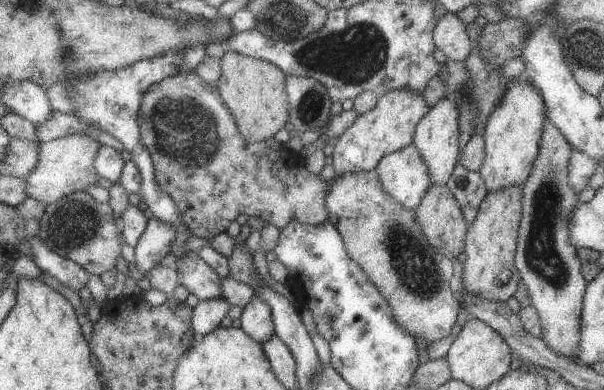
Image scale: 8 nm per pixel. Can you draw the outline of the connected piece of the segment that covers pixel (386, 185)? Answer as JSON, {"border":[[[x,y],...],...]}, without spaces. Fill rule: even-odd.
{"border":[[[413,143],[385,154],[374,169],[384,192],[405,209],[414,210],[431,185],[426,164]]]}

